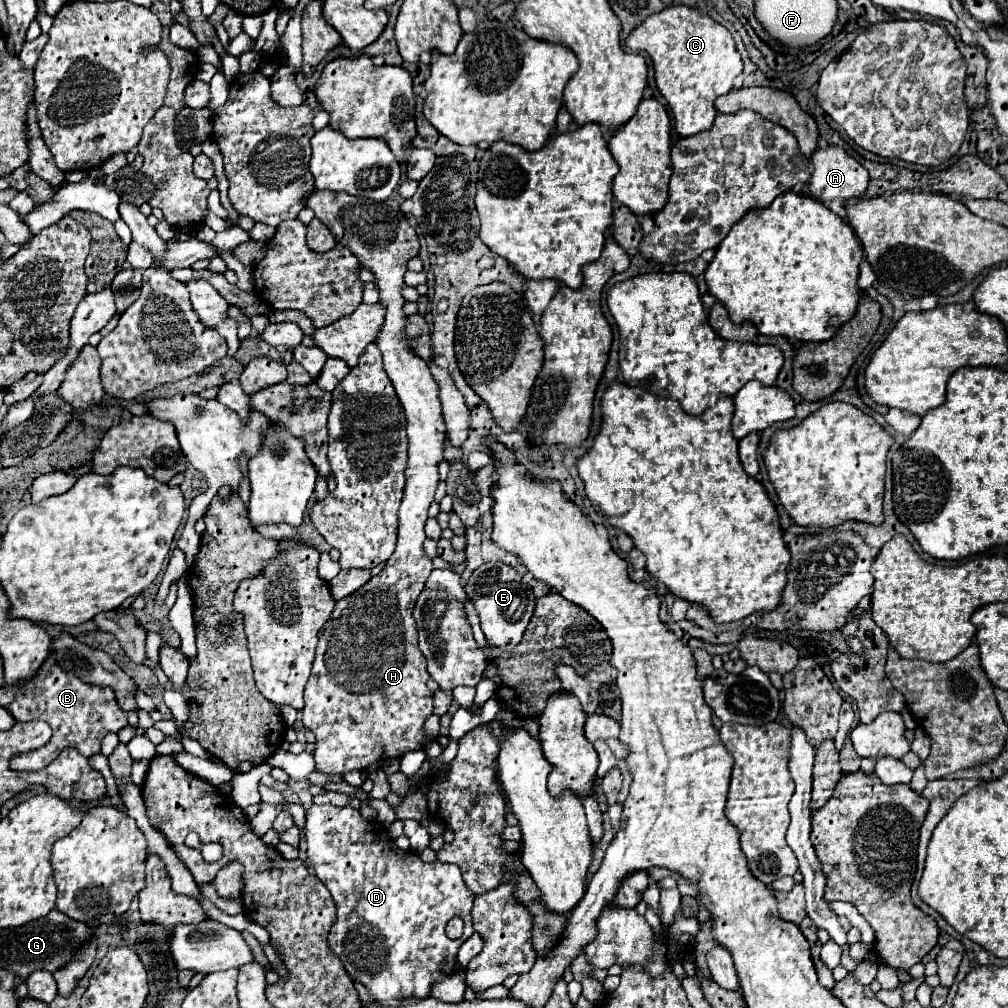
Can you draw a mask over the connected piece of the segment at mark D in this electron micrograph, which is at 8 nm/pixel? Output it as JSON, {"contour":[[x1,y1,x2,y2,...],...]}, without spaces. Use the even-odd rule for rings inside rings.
{"contour":[[313,804,307,810,305,838,309,862,315,866,317,878,329,888,337,908,337,922,329,932,329,946,343,960,349,976,359,980,377,1004,399,1006,403,998,425,998,429,996,433,982,443,980,457,970,457,950,475,932,471,926,471,906,475,896,465,886,461,870,455,864,437,860,427,864,419,854,399,850,381,824,365,820,361,812,351,806,337,808,331,804],[453,916,465,920,463,936,457,940,451,940,445,934,445,924]]}

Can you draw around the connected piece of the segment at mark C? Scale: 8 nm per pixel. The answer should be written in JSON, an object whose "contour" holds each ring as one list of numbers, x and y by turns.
{"contour":[[669,6,663,12,645,18,627,36,625,44,631,50,643,50,651,56,657,88,667,100,675,130,681,136,693,136,713,124,717,116,713,106,715,98,727,94,733,88,733,80,743,70,741,56,735,50,729,30,689,6]]}

